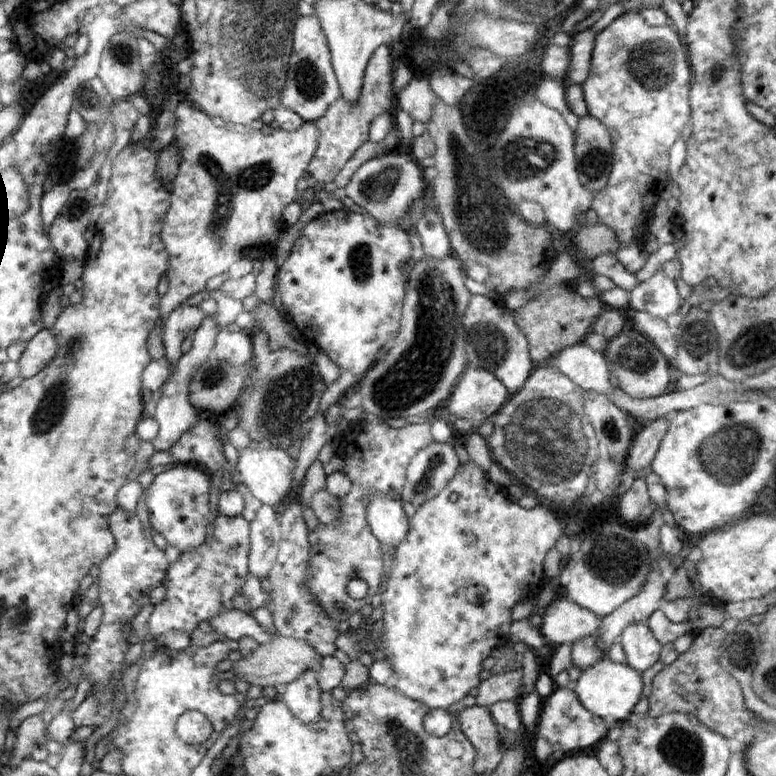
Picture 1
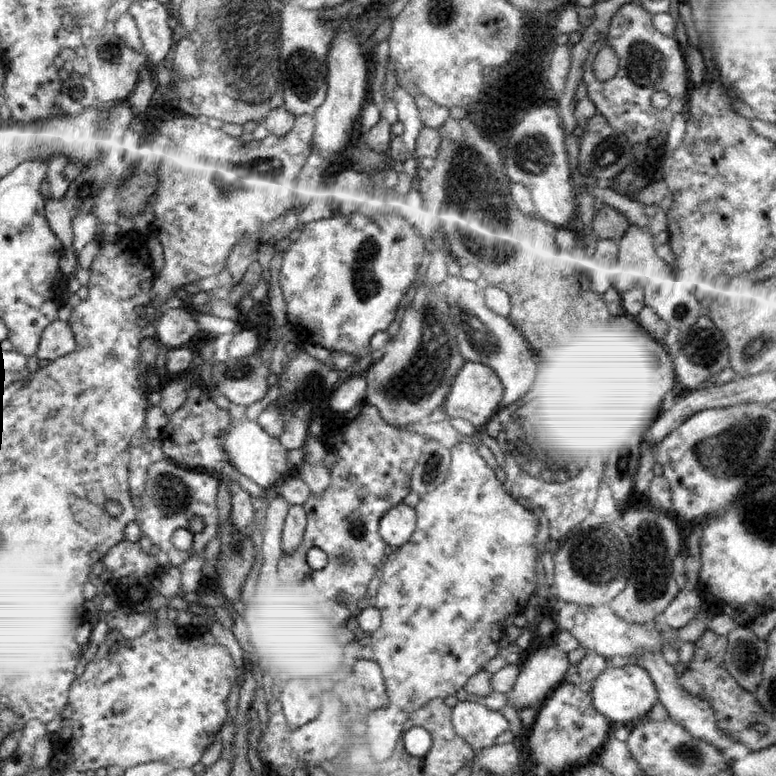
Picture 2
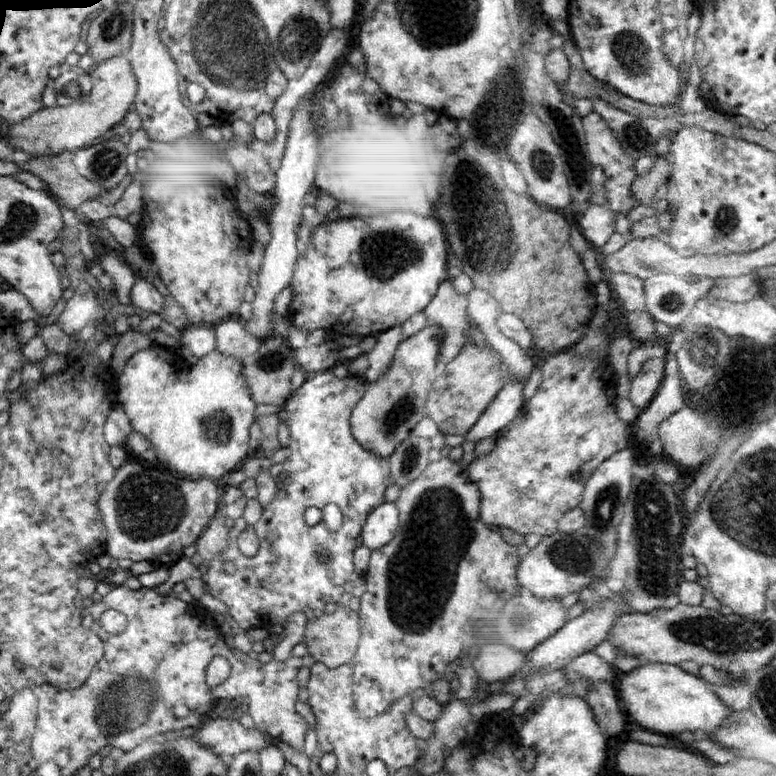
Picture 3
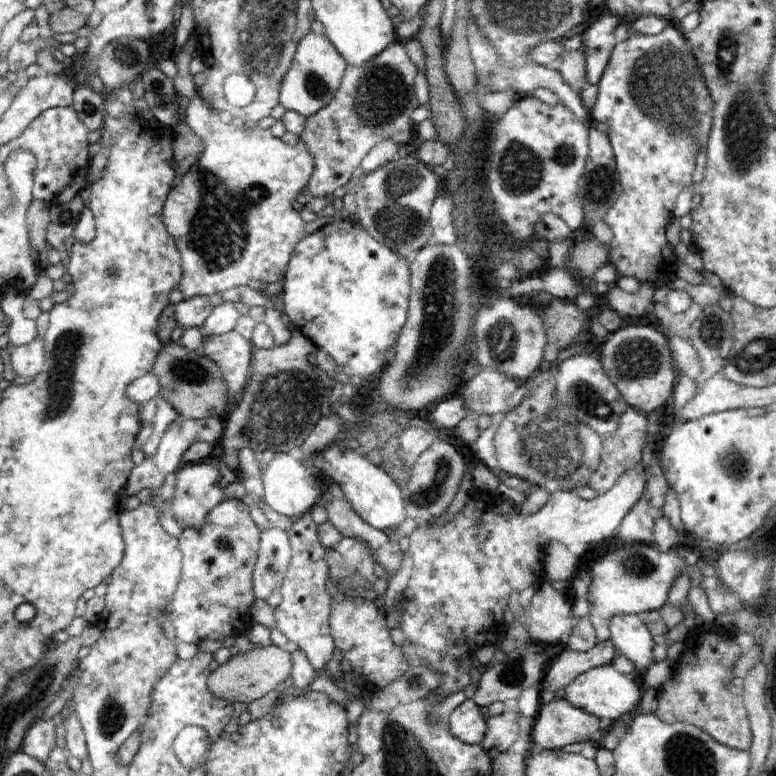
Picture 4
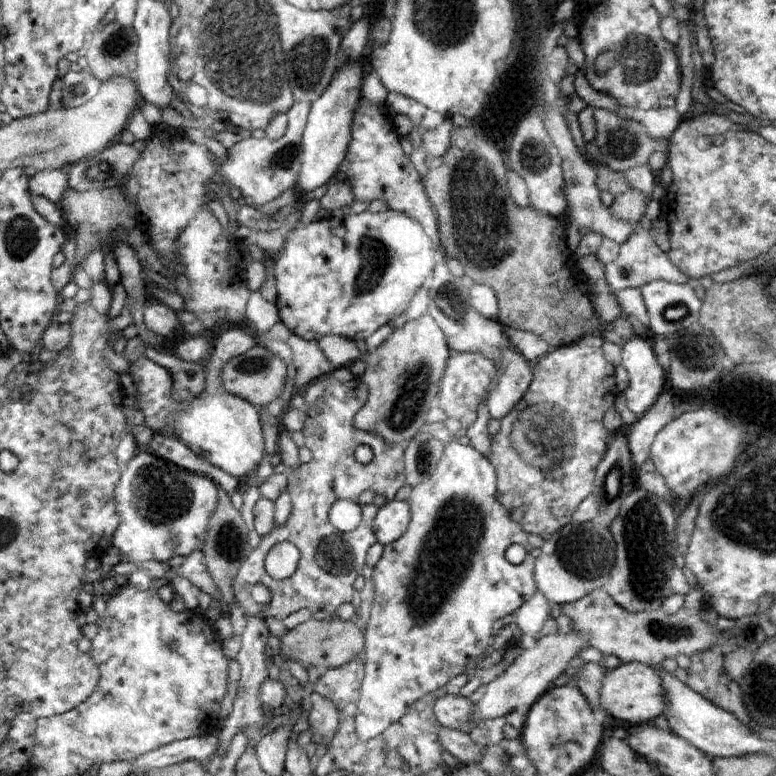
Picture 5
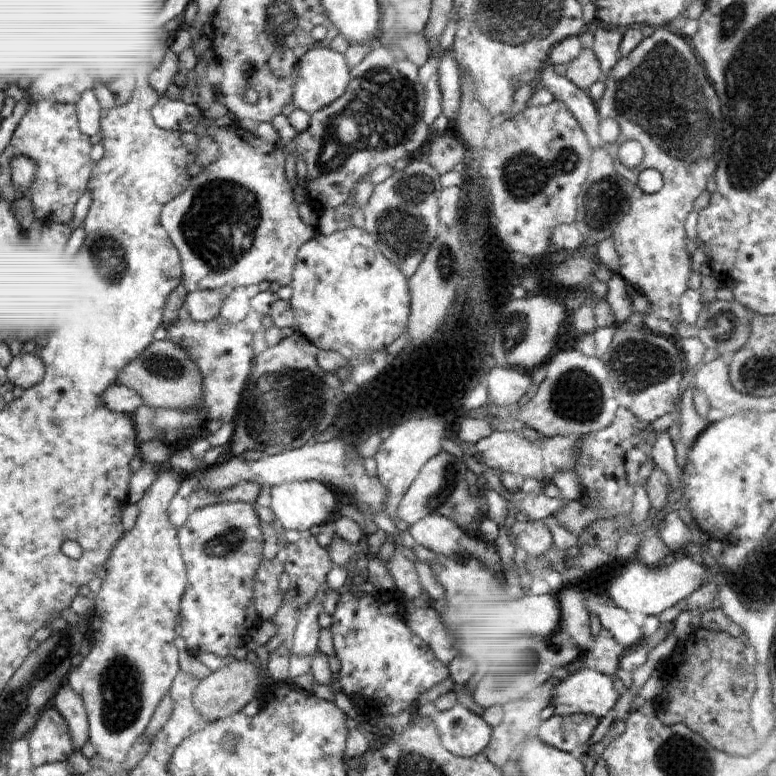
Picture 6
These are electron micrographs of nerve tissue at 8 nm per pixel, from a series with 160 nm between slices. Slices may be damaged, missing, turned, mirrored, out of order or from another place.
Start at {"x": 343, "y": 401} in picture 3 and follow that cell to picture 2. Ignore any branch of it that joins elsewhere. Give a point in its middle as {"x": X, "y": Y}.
{"x": 374, "y": 456}

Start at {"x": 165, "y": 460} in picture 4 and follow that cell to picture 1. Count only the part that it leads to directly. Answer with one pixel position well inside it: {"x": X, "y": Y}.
{"x": 176, "y": 417}

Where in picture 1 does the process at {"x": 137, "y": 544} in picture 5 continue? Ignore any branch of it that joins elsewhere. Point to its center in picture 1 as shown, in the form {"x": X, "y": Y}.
{"x": 178, "y": 500}

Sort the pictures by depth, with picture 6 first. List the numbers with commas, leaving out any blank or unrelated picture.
6, 4, 1, 2, 5, 3

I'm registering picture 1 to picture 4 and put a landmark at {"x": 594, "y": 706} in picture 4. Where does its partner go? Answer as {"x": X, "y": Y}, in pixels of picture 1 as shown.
{"x": 594, "y": 704}

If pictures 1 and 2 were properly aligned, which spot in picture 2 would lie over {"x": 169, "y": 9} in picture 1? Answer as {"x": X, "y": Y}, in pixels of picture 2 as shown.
{"x": 162, "y": 11}

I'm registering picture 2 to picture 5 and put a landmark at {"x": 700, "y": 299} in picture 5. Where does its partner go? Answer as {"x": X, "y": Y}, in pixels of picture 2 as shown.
{"x": 705, "y": 297}

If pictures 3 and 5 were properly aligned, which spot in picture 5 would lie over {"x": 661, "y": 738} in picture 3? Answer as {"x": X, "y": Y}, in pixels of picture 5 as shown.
{"x": 648, "y": 736}

